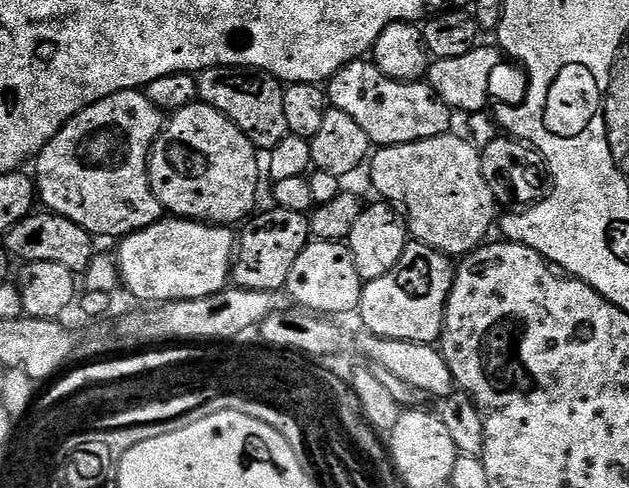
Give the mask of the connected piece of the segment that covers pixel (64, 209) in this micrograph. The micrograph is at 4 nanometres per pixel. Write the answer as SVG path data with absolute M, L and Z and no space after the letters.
M143 90L117 92L77 116L73 116L45 144L45 148L34 159L33 181L37 198L52 214L60 214L73 224L85 228L93 236L122 240L128 234L149 228L164 217L163 205L151 191L151 178L147 175L147 164L151 157L151 147L159 131L165 125L164 115L148 100Z

